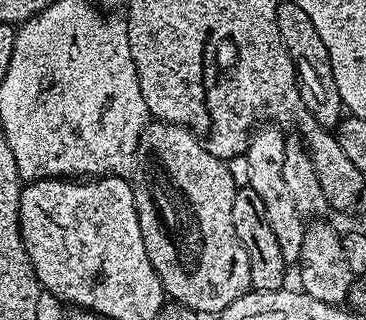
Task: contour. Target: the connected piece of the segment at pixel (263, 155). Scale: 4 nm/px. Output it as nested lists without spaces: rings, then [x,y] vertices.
[[[272,122],[265,123],[263,126],[257,127],[253,131],[252,141],[248,144],[246,153],[248,180],[246,180],[246,184],[247,187],[254,190],[254,194],[258,194],[258,198],[262,198],[262,202],[266,206],[266,214],[270,218],[274,238],[278,238],[278,246],[282,249],[282,258],[286,262],[296,262],[300,259],[306,220],[300,215],[298,206],[294,206],[294,198],[290,195],[290,190],[282,175],[285,133]]]

